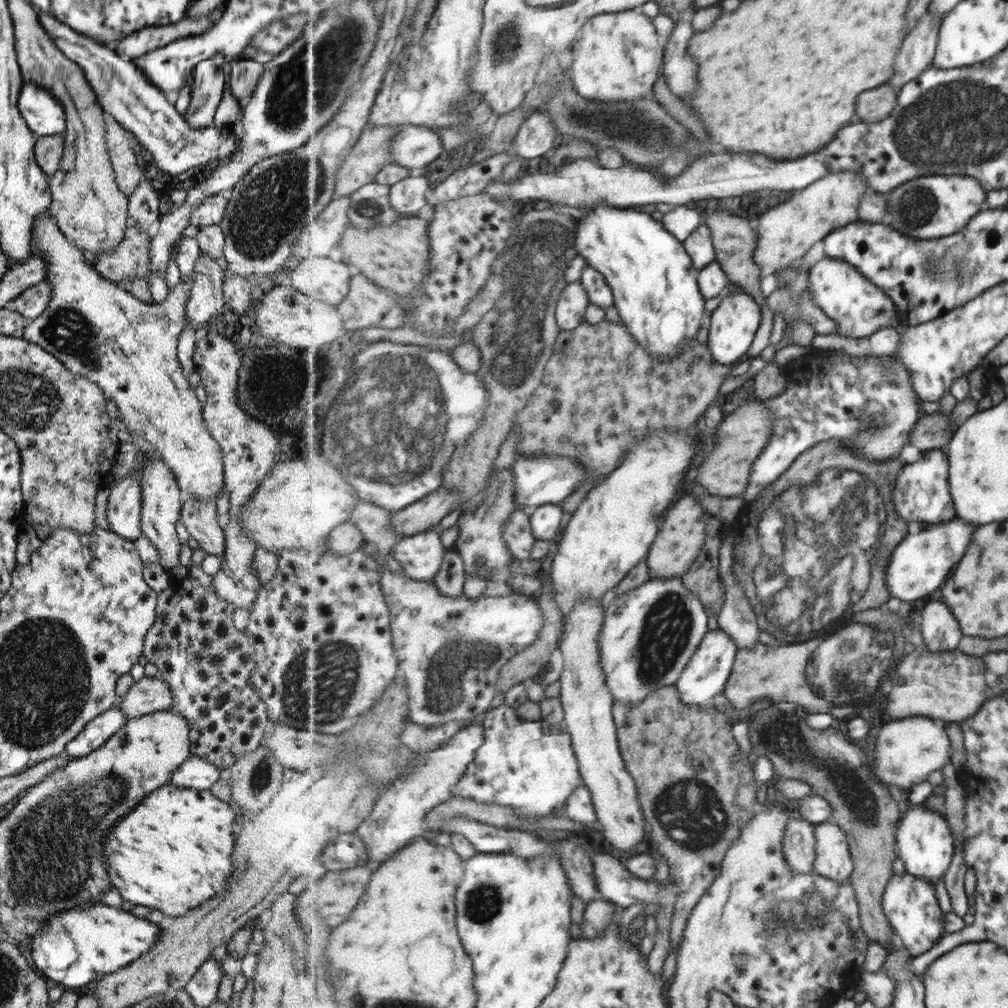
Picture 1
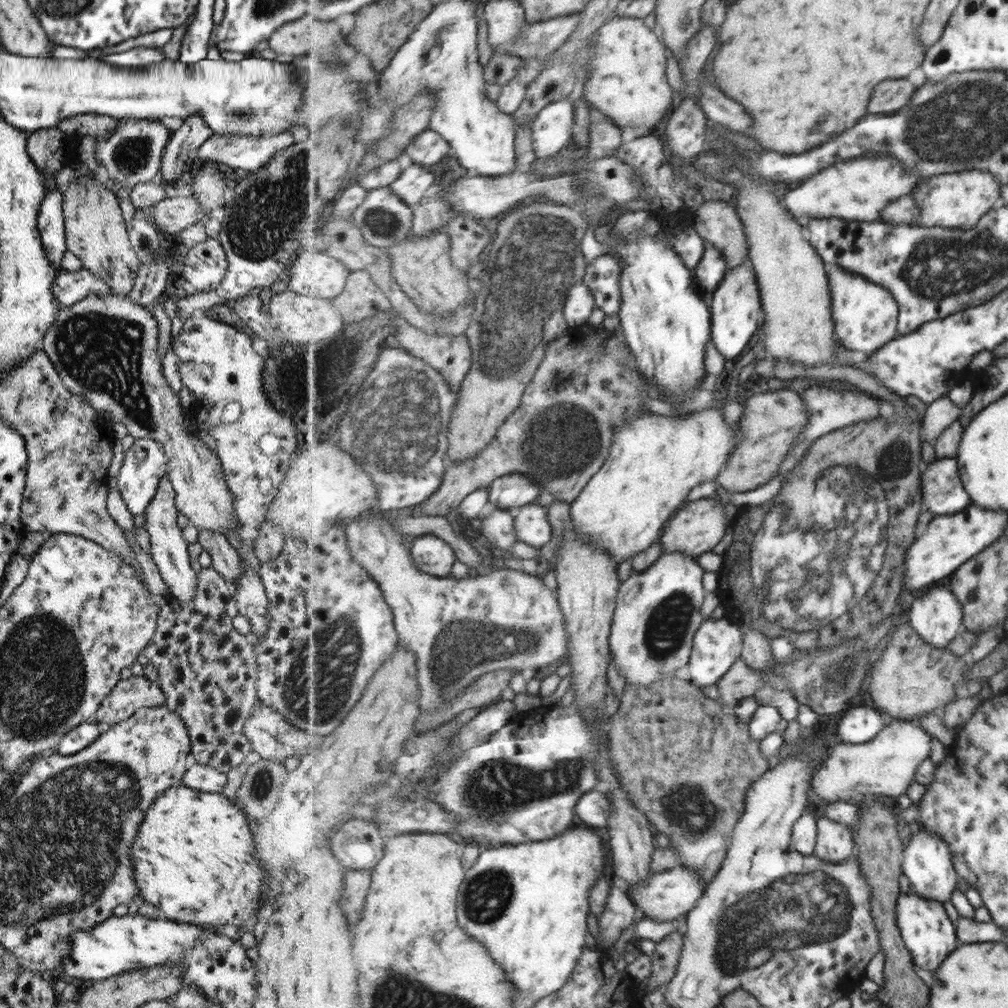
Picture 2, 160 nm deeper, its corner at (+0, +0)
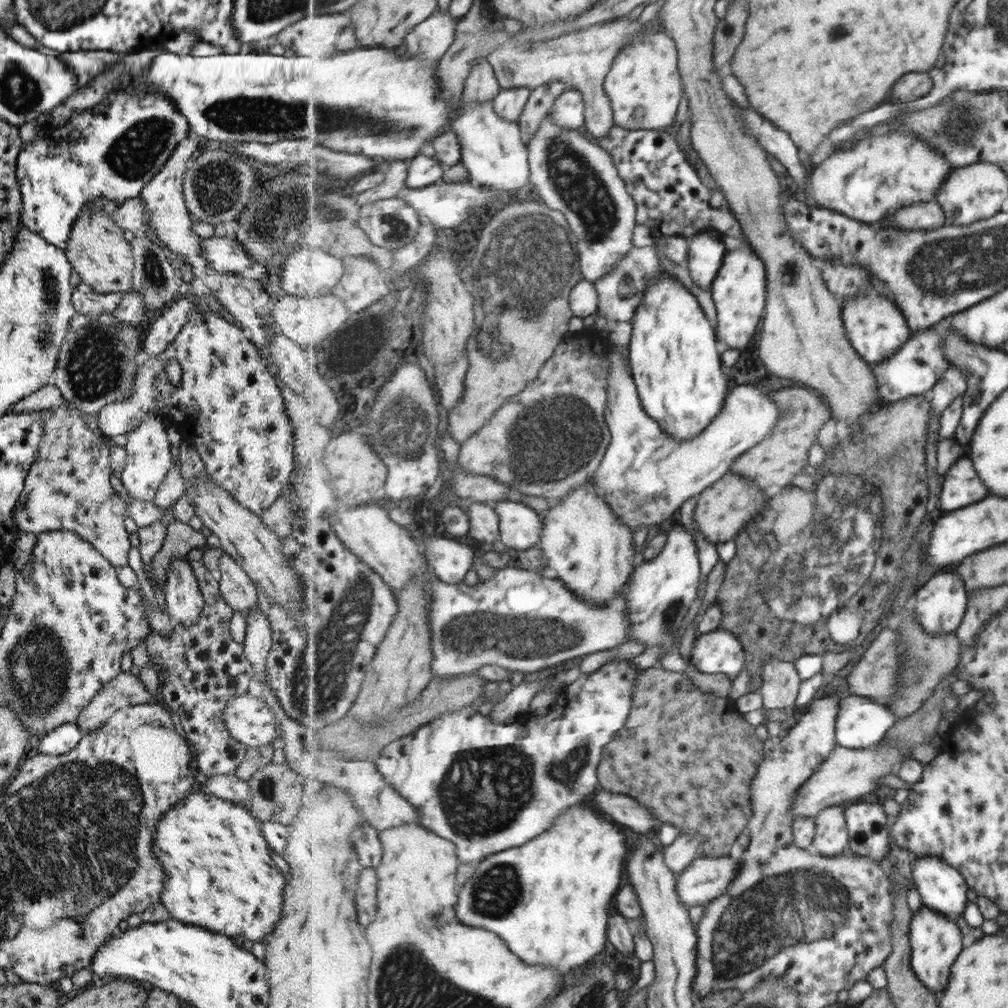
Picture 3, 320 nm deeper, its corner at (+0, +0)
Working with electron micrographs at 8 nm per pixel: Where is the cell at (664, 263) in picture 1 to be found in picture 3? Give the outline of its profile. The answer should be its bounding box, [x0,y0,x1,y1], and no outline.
[629,274,730,441]

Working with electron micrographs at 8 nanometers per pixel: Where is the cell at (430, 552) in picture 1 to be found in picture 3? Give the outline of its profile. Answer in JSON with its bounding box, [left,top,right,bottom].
[424,534,481,584]

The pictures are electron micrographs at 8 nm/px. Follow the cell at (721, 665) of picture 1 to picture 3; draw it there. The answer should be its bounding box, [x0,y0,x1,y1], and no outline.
[689,630,745,681]

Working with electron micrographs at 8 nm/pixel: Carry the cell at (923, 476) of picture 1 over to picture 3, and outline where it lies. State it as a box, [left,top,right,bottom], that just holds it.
[939,457,989,513]

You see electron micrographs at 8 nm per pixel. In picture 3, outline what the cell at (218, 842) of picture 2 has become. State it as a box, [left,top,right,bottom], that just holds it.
[151,790,287,945]

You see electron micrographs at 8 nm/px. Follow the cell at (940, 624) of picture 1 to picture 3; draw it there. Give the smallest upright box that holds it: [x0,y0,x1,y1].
[914,569,968,635]

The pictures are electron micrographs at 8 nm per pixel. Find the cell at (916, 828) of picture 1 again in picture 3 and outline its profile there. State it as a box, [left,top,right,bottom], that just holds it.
[912,857,970,917]

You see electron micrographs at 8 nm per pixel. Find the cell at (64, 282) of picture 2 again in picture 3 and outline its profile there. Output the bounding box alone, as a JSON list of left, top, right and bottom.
[71,281,122,317]

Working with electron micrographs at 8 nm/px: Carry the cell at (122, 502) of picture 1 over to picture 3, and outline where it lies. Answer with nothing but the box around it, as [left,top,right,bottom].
[120,415,171,501]

